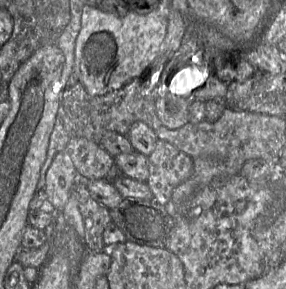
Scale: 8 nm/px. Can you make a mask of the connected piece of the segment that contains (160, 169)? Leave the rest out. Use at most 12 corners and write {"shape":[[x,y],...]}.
{"shape":[[158,139],[147,156],[152,198],[170,205],[193,159]]}

